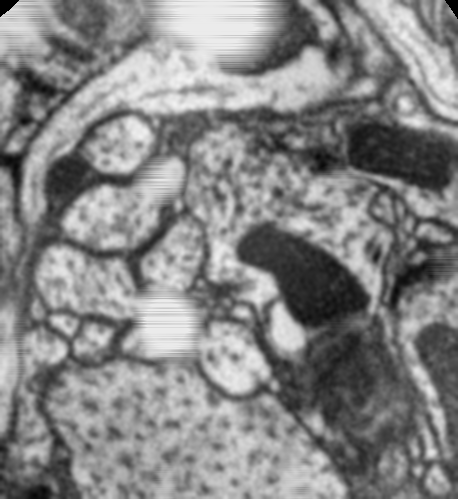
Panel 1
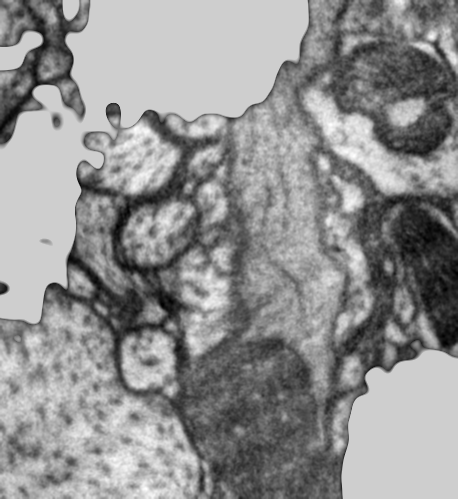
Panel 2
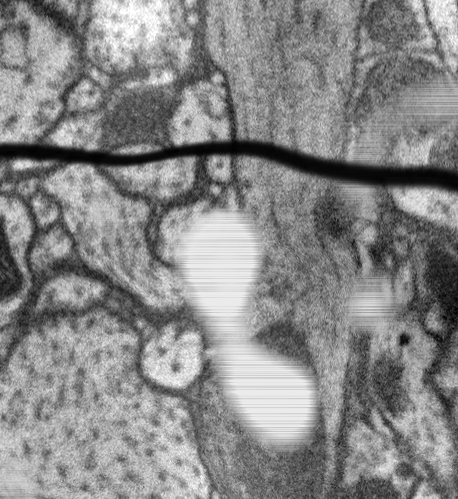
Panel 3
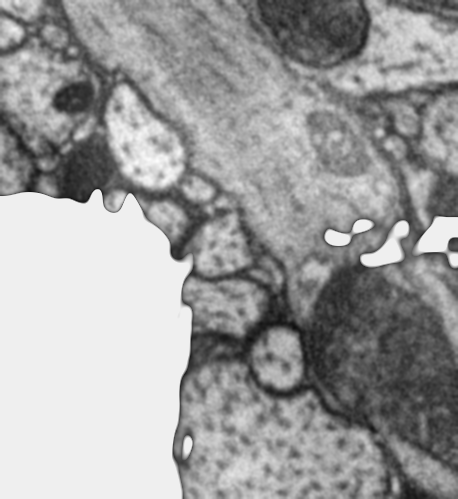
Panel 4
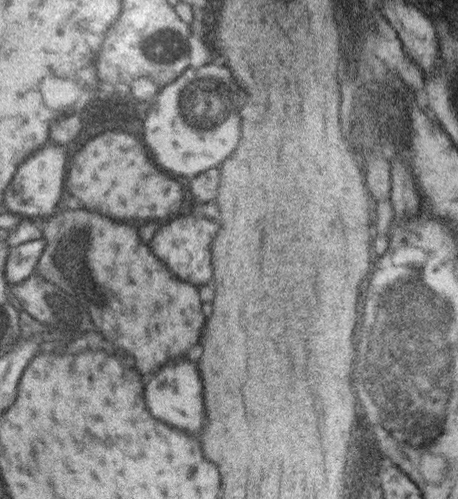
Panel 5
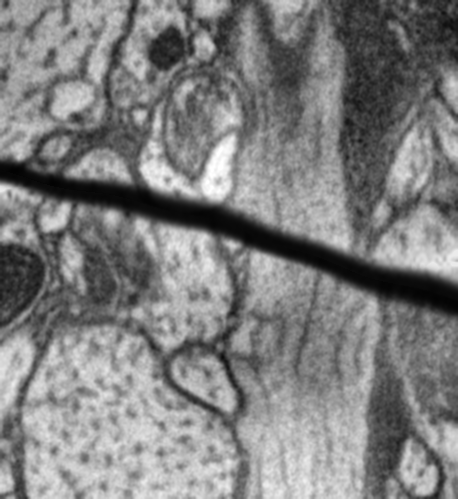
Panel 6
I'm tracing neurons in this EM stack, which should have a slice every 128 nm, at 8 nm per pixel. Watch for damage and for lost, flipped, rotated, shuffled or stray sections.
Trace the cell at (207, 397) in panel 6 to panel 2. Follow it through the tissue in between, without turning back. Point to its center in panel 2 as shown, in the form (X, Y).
(148, 359)

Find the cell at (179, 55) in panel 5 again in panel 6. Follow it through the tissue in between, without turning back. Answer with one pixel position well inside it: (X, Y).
(159, 47)

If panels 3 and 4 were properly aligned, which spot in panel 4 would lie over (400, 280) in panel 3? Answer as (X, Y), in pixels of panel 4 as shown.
(420, 139)

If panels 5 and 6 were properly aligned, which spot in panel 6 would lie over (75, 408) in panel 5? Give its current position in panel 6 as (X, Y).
(94, 376)

